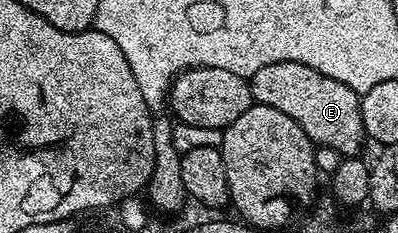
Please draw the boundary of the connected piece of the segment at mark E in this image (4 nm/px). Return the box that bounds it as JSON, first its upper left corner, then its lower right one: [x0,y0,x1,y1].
[250,61,366,157]

